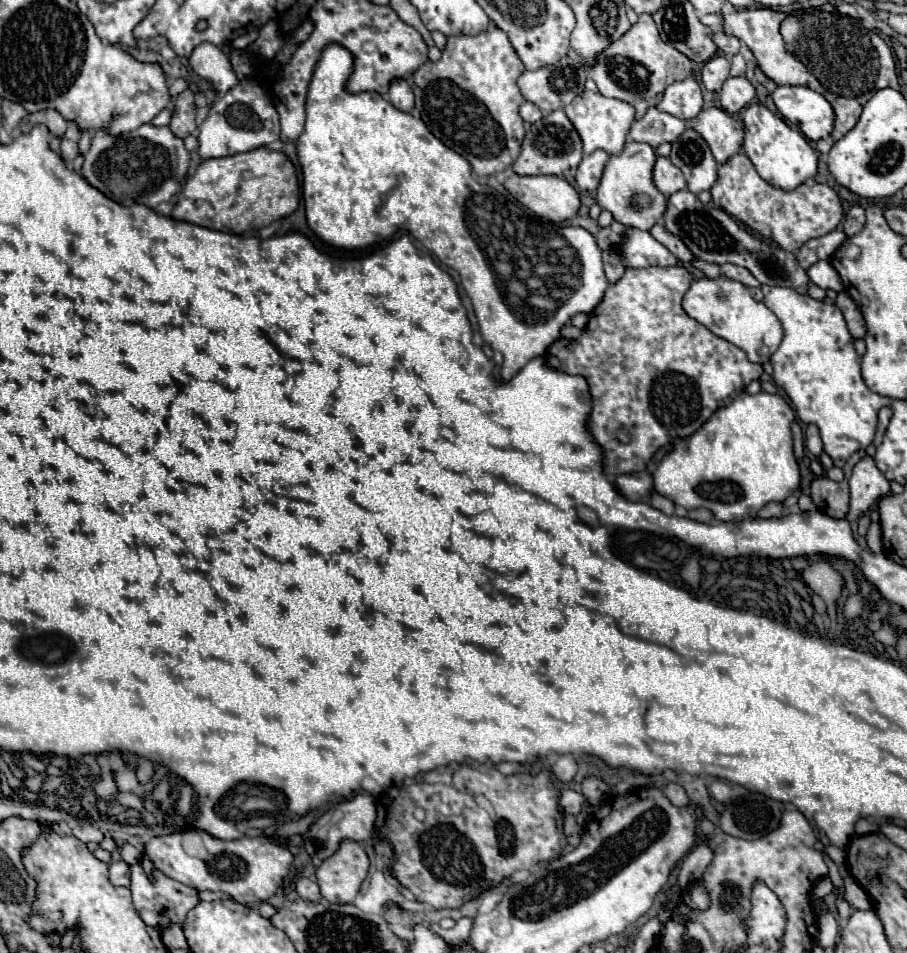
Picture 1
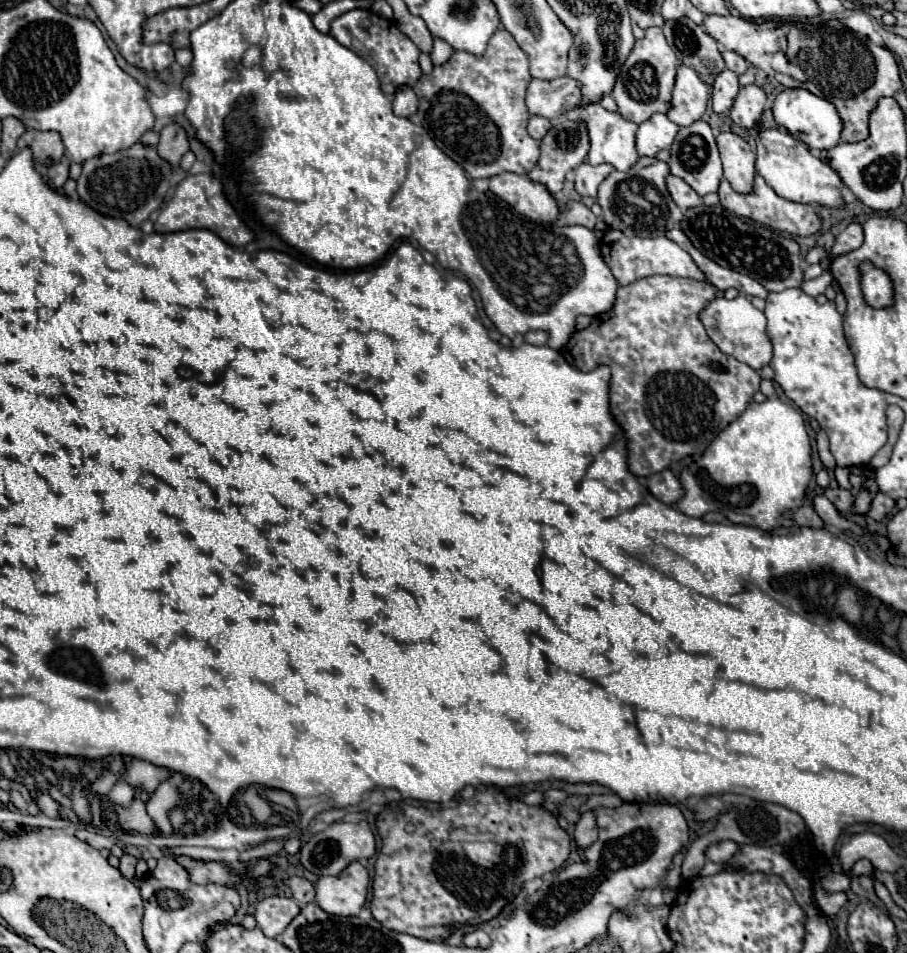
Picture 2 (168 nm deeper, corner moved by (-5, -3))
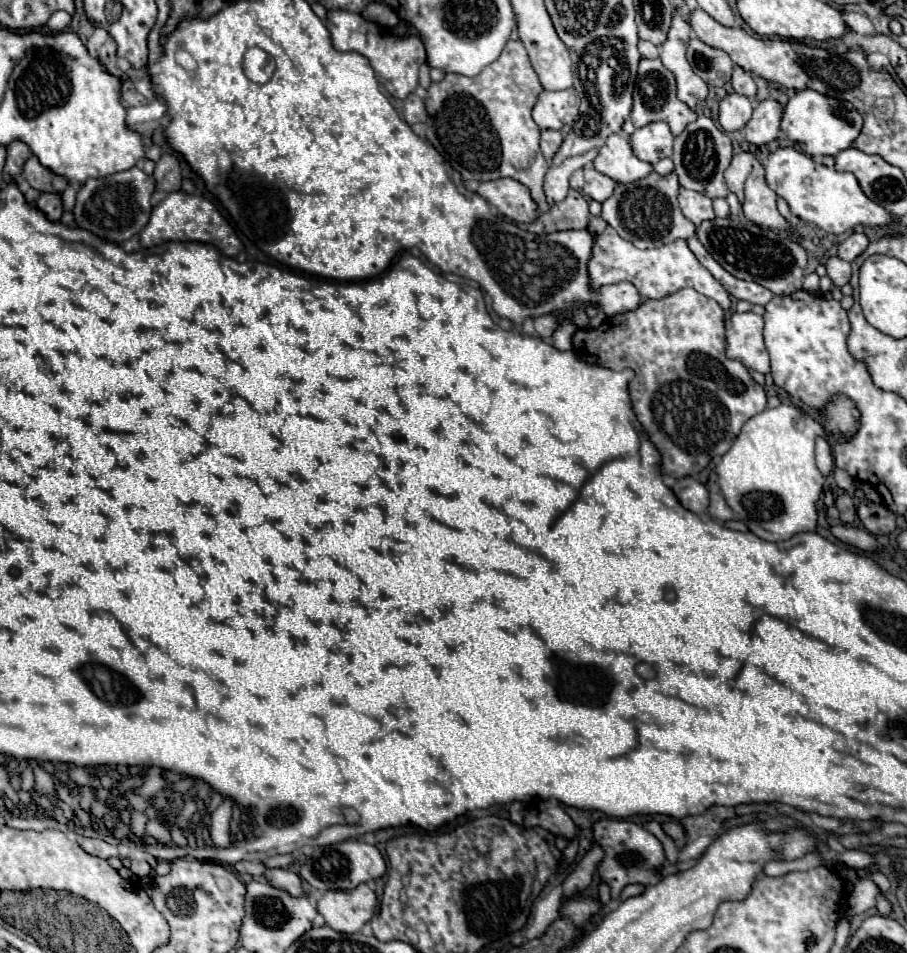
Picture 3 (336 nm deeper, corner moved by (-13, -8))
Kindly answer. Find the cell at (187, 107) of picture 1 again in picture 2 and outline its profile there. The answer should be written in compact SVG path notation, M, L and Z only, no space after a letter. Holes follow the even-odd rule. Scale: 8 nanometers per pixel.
M169 123L161 131L161 139L157 145L157 151L163 159L171 161L175 167L179 165L181 157L189 151L189 137L187 131L179 123Z

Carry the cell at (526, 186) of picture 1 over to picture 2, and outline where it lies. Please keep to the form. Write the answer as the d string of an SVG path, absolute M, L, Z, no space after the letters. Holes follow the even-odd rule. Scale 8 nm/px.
M501 173L497 177L491 177L489 189L529 219L557 221L561 215L555 195L549 193L545 185L535 183L525 175Z

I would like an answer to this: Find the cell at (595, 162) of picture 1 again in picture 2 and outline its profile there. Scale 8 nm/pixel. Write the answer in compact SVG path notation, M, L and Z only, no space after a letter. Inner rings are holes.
M583 163L575 169L575 189L583 197L597 197L597 187L613 171L611 165L589 165Z

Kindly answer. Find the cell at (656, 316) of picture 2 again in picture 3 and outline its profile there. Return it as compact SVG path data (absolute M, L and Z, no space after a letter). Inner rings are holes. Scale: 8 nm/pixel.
M683 288L667 298L645 302L635 312L609 318L597 330L577 330L573 334L575 354L591 356L591 360L605 368L635 370L633 386L629 386L633 410L639 422L643 424L645 432L649 434L651 442L661 452L665 476L683 478L709 466L715 456L725 454L729 450L741 426L755 414L763 412L767 406L763 388L753 382L747 368L739 360L731 360L725 356L723 320L725 312L717 302L705 298L703 294L691 288Z

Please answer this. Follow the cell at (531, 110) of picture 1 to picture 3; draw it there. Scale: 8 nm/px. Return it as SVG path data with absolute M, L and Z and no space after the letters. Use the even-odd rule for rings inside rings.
M543 130L541 132L541 152L547 160L551 160L555 156L555 152L559 150L563 142L563 134L559 130Z

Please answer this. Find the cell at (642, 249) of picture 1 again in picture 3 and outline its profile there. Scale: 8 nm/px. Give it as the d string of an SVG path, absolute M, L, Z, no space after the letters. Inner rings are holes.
M607 226L601 234L595 236L593 242L593 254L589 258L589 282L591 288L597 290L607 284L617 284L617 282L631 282L637 286L643 298L665 298L669 294L675 294L677 290L683 290L685 286L697 290L699 294L705 294L707 298L715 300L725 312L731 308L729 294L725 288L709 274L705 266L695 258L695 254L689 250L685 240L677 240L671 244L665 244L661 248L651 248L651 250L639 250L631 242L625 242L611 226Z

